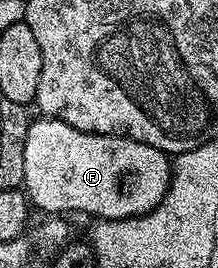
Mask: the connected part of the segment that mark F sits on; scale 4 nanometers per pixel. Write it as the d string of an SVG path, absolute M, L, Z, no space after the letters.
M37 117L32 120L29 124L29 128L27 129L27 137L25 138L25 148L23 149L23 173L25 174L25 182L23 184L23 190L32 206L34 208L37 207L41 211L49 211L45 212L48 213L50 216L57 217L60 216L62 213L69 213L65 211L78 211L81 215L97 215L93 216L96 217L98 220L102 219L130 219L131 217L139 217L140 215L145 215L151 209L155 209L161 202L163 201L163 197L167 193L167 189L169 188L169 181L173 177L173 169L171 166L171 159L170 156L166 155L164 151L160 151L159 149L155 149L151 145L147 145L146 143L140 143L139 141L135 141L134 139L127 139L124 135L96 135L95 133L87 133L86 131L80 131L79 129L75 129L71 125L67 125L63 121L59 121L58 119L50 119L48 117Z

